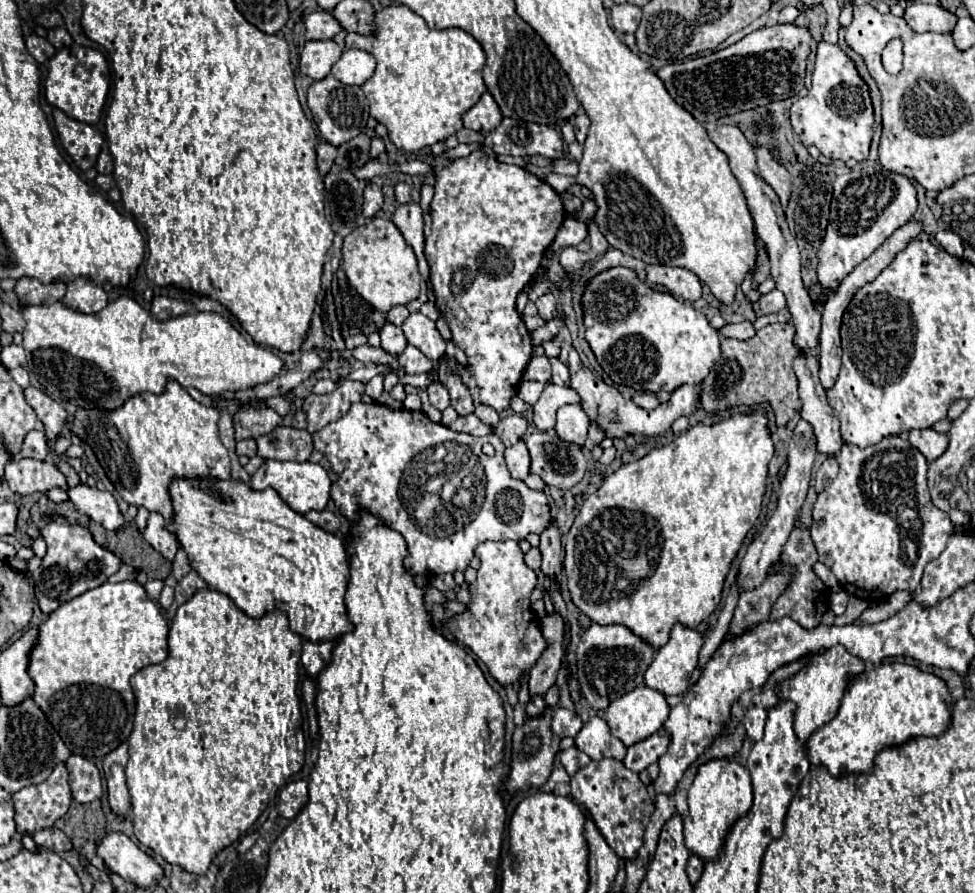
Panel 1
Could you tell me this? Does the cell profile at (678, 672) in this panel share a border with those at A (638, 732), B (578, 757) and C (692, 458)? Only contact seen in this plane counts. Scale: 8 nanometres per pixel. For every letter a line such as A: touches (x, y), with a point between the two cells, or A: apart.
A: touches (655, 688)
B: apart
C: touches (672, 629)

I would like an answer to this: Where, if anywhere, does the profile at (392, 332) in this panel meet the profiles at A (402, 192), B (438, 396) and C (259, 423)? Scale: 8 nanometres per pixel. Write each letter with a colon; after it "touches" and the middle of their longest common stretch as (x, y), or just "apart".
A: apart
B: apart
C: apart

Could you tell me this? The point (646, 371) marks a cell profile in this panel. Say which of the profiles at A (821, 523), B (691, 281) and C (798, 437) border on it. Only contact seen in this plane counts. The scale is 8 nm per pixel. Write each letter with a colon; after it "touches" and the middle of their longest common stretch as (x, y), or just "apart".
A: apart
B: touches (681, 300)
C: apart

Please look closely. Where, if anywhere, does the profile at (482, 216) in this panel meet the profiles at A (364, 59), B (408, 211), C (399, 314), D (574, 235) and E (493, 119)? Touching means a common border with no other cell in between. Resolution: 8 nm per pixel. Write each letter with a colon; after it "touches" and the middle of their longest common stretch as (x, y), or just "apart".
A: apart
B: touches (426, 262)
C: apart
D: touches (556, 234)
E: apart

